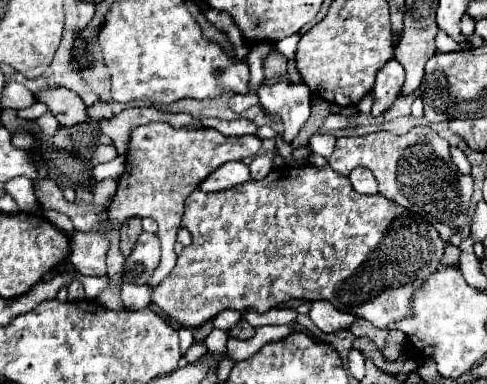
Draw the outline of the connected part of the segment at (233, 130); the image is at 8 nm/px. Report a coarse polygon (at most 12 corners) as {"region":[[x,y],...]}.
{"region":[[202,118],[206,128],[226,136],[256,134],[256,124],[246,118],[218,120]]}

